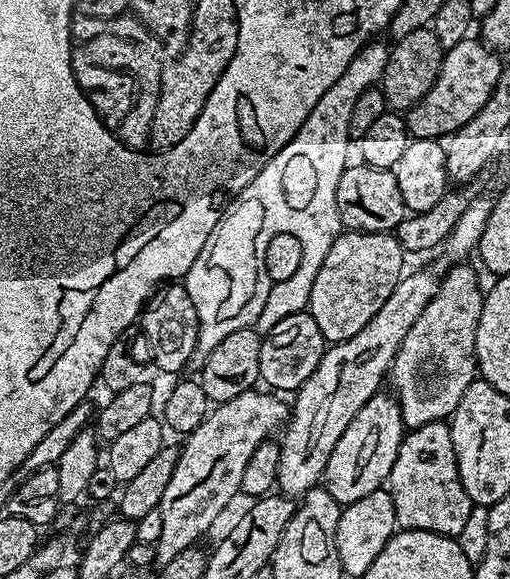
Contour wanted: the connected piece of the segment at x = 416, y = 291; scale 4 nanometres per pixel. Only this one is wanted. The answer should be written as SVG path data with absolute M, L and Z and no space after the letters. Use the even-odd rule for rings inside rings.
M487 196L474 199L442 242L443 258L421 267L420 270L413 271L412 274L411 271L404 273L397 288L393 288L393 292L389 292L389 300L385 300L385 304L381 304L377 316L373 316L373 320L369 320L369 324L365 324L365 328L361 328L361 332L357 332L357 336L349 336L349 340L328 345L324 349L321 364L317 364L313 376L309 376L309 380L305 380L305 384L300 386L294 395L294 398L296 397L295 406L293 402L285 429L282 431L284 434L279 442L281 464L279 465L279 481L277 483L278 489L282 493L288 496L302 496L323 482L323 473L329 464L329 456L333 452L333 448L337 448L337 440L341 440L341 432L345 432L345 428L349 428L349 420L353 420L353 416L357 416L357 412L361 412L361 408L365 408L367 401L374 394L380 393L382 386L379 385L382 382L384 385L385 379L388 377L393 360L401 348L401 340L405 340L405 336L409 336L409 328L415 323L417 316L421 316L421 312L425 312L429 300L437 294L437 288L443 283L447 271L451 269L453 264L466 263L467 257L470 254L472 257L478 251L481 232L485 232L485 224L489 224L491 203L492 199Z

